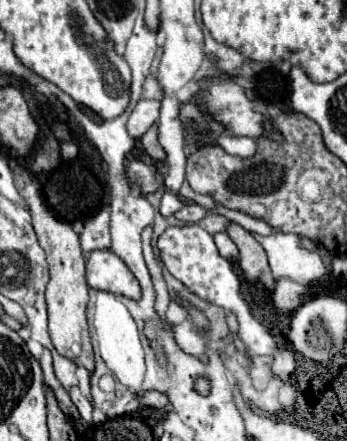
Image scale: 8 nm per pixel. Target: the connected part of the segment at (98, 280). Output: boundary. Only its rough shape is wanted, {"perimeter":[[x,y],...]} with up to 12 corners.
{"perimeter":[[92,250],[90,288],[140,298],[140,284],[110,250]]}

